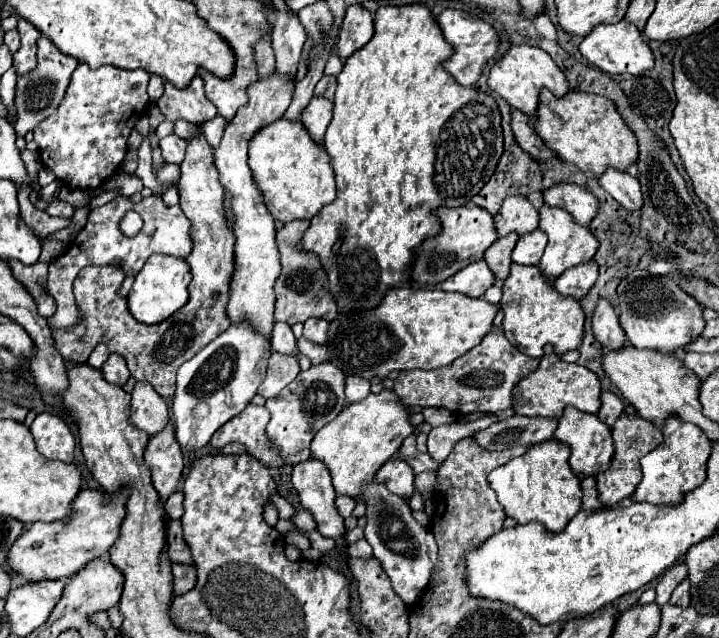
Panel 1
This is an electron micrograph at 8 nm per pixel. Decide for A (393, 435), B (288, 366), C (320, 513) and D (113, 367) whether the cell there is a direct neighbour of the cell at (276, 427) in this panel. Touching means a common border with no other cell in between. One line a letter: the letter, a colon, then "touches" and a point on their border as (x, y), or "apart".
A: touches (321, 428)
B: touches (284, 387)
C: touches (301, 461)
D: apart

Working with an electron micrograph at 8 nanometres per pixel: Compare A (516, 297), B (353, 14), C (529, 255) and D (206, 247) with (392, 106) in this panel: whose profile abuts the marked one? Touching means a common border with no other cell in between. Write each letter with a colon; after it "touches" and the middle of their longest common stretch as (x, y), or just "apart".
A: apart
B: touches (367, 42)
C: apart
D: apart

